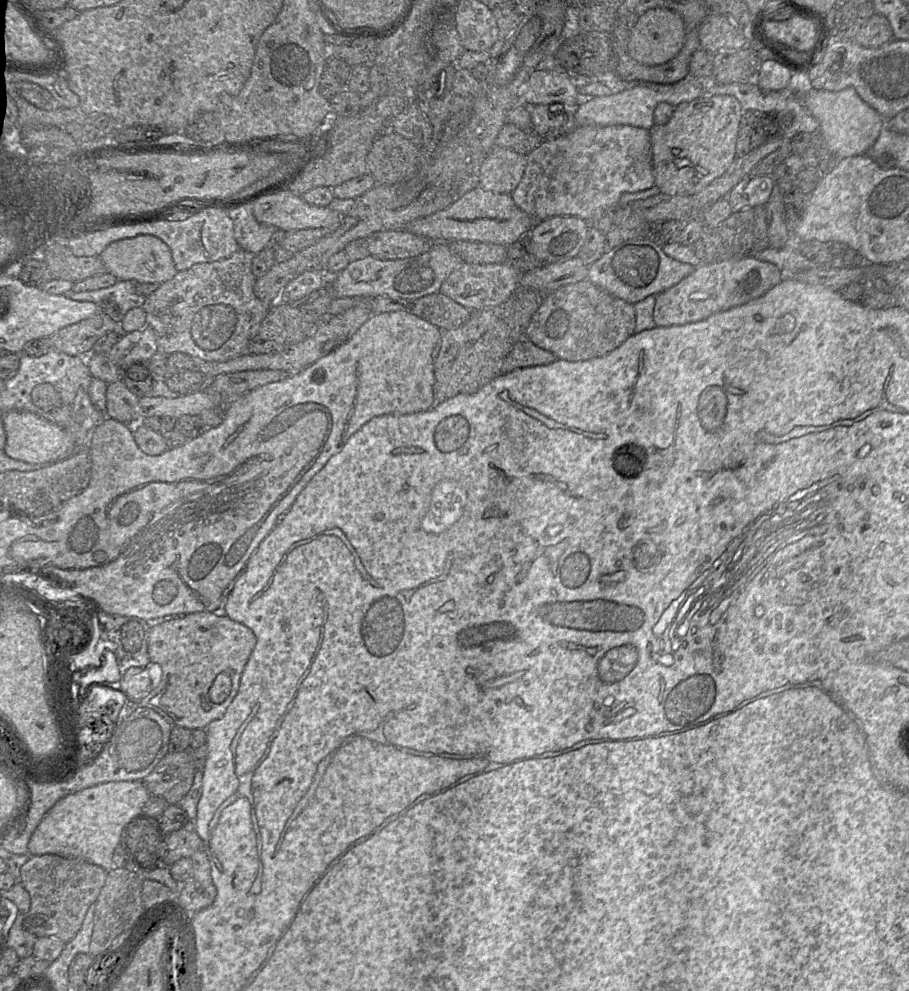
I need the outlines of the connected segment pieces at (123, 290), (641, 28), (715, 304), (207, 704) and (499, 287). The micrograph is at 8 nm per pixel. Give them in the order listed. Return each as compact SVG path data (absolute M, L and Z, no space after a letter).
M118 280L114 285L107 288L84 292L73 292L71 290L70 293L63 296L75 302L92 302L94 304L113 301L123 317L129 310L142 307L146 298L136 293L137 284L141 283L130 280Z
M654 8L639 17L630 35L628 52L643 65L660 65L680 52L685 38L685 23L679 13Z
M754 257L732 258L720 263L702 263L668 290L655 295L653 320L657 327L698 322L730 308L750 302L779 284L786 275L773 264Z
M212 612L181 615L151 626L148 632L148 657L151 663L160 665L161 681L138 705L156 711L172 728L205 729L209 723L223 717L237 694L242 672L255 645L256 637L251 629L226 615L217 616Z
M463 263L453 271L440 287L440 293L448 296L472 312L499 306L520 288L521 274L505 263Z

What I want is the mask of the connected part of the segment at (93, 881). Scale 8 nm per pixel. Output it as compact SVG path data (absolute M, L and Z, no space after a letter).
M55 854L31 855L22 866L19 879L31 899L24 927L37 937L58 937L69 942L80 930L88 908L95 904L107 873L102 867L83 859Z

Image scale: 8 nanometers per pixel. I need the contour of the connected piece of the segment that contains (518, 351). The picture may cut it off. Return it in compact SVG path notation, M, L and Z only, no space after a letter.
M523 335L504 359L500 368L500 375L520 368L547 365L556 359L557 357L553 353L539 348L526 335Z

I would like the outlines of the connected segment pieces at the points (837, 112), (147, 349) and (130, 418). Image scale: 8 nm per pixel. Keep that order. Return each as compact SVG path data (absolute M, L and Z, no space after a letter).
M801 88L801 99L810 114L819 123L819 134L824 146L840 159L865 154L874 144L886 121L869 107L853 88L838 92Z
M146 326L142 330L122 334L106 353L108 359L117 366L135 361L149 361L157 352L154 331Z
M121 382L107 384L106 417L125 424L139 421L139 398L132 394Z

